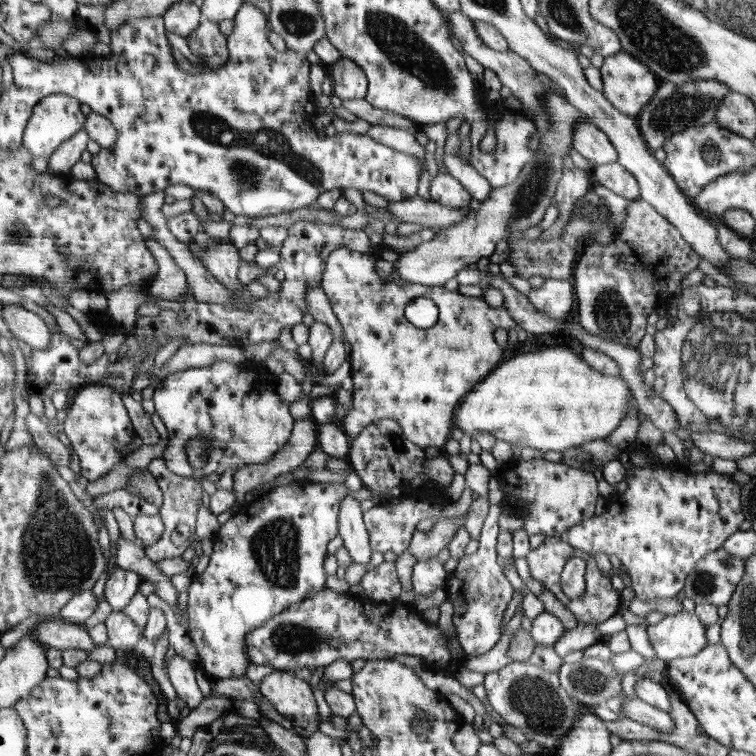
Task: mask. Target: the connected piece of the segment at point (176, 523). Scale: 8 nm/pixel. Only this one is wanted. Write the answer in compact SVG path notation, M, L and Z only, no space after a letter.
M164 458L153 459L147 469L154 475L156 482L158 482L160 489L162 489L162 506L160 507L159 515L166 526L166 530L163 532L163 537L159 543L146 548L147 557L156 563L162 560L182 557L184 552L195 542L195 537L197 536L196 513L198 513L198 506L202 502L202 491L204 489L198 479L170 472L166 468Z

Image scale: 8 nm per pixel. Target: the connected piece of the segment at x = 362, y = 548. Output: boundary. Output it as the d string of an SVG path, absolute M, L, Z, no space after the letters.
M350 494L341 500L338 523L343 548L346 548L353 563L368 565L373 553L370 536L363 520L360 502Z

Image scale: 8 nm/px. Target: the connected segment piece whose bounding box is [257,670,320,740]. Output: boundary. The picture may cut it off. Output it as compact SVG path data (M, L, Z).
M272 670L258 685L259 691L294 724L294 732L303 740L312 736L320 724L318 706L308 682L286 670Z

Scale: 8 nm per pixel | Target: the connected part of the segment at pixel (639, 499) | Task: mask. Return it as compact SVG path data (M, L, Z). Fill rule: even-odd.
M646 451L645 458L645 467L632 466L626 469L628 488L618 500L620 503L609 505L602 515L586 518L580 524L568 528L560 538L574 549L593 557L600 552L608 557L616 556L630 573L635 598L642 604L649 604L657 599L676 598L698 560L721 549L724 542L739 531L745 519L740 500L742 486L732 479L732 475L719 474L714 470L693 473L677 460L670 465L664 464L654 452Z

